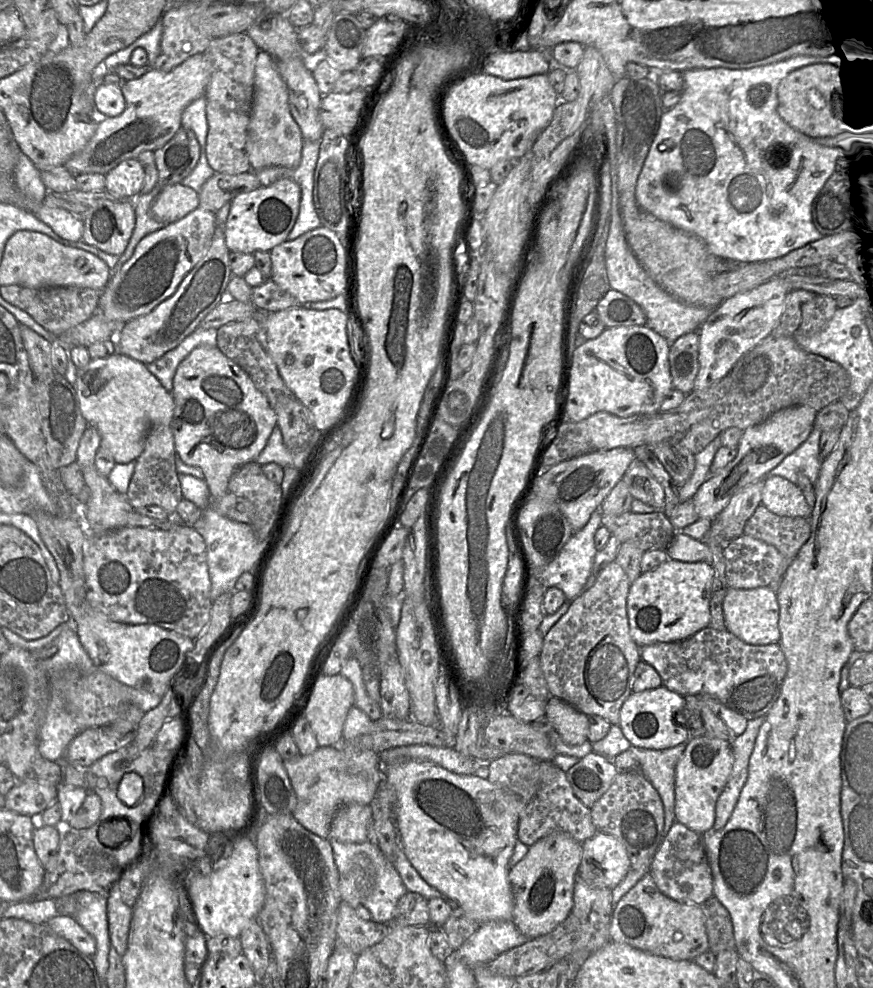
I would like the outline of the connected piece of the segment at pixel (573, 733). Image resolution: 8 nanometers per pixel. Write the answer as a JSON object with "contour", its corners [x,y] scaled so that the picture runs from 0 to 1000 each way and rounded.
{"contour":[[[630,704],[624,725],[647,753],[661,755],[674,750],[674,725],[649,711]]]}

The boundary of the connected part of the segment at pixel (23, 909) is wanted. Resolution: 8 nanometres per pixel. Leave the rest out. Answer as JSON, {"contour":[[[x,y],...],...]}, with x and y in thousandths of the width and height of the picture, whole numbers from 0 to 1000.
{"contour":[[[32,910],[16,914],[8,914],[2,929],[19,929],[39,935],[48,935],[66,926],[68,924],[64,919],[63,911]]]}

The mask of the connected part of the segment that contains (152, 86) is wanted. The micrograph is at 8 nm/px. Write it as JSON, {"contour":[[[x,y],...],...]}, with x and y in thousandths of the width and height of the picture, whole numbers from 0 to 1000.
{"contour":[[[235,54],[223,55],[196,72],[172,69],[159,79],[139,86],[143,110],[132,118],[115,118],[111,131],[99,148],[80,159],[73,168],[82,177],[123,176],[137,164],[156,161],[164,153],[178,153],[188,148],[205,132],[212,109],[231,96],[236,97],[243,73]]]}

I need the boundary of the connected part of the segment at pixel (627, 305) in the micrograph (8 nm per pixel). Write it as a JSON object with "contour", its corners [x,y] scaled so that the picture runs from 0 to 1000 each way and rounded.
{"contour":[[[699,293],[686,305],[682,315],[694,332],[706,330],[740,329],[735,312],[722,301]]]}

